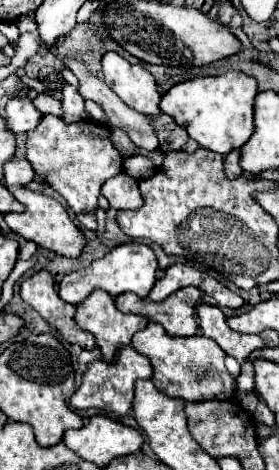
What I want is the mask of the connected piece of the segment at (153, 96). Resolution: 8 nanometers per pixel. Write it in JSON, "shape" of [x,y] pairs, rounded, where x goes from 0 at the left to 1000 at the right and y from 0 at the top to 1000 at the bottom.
{"shape":[[[412,111],[369,119],[369,157],[376,179],[477,234],[505,243],[570,243],[577,200],[563,196],[556,166],[505,136],[470,136]]]}

